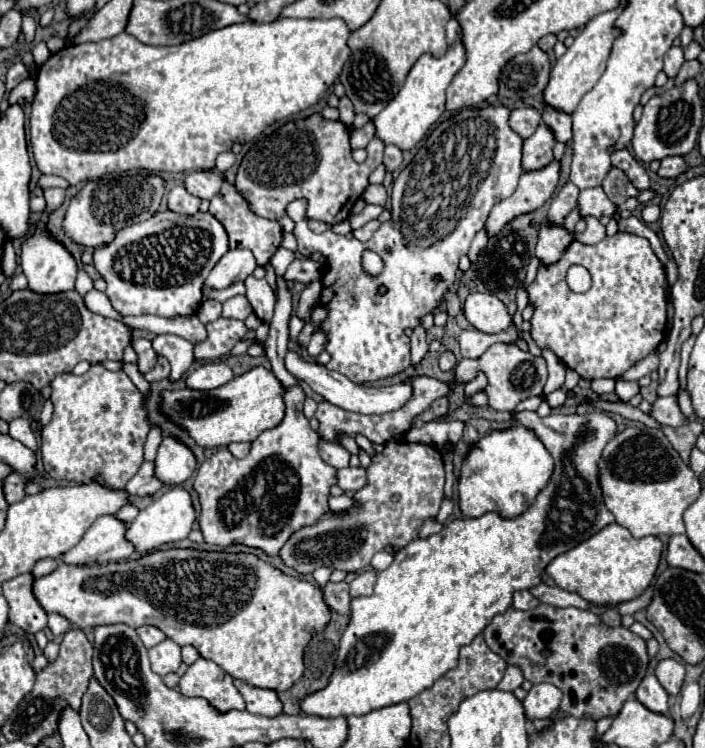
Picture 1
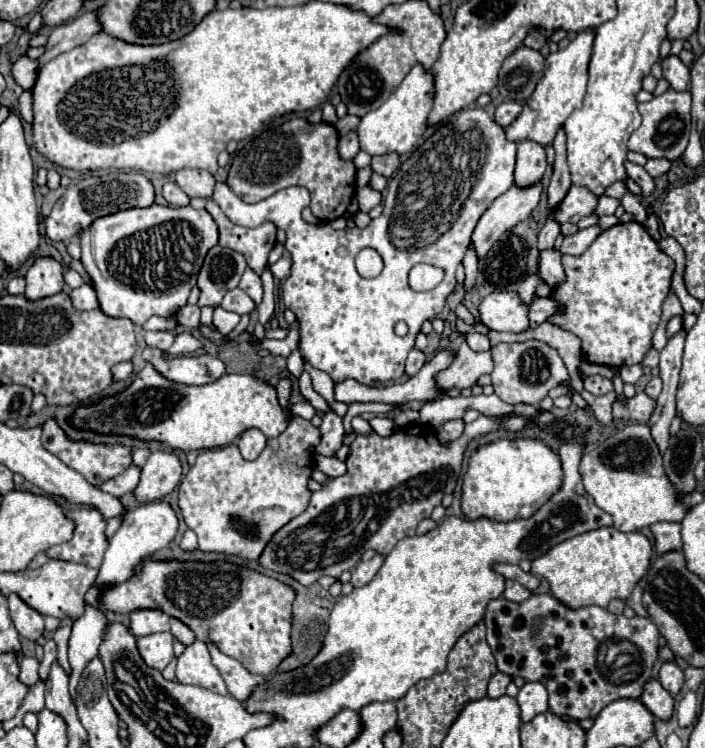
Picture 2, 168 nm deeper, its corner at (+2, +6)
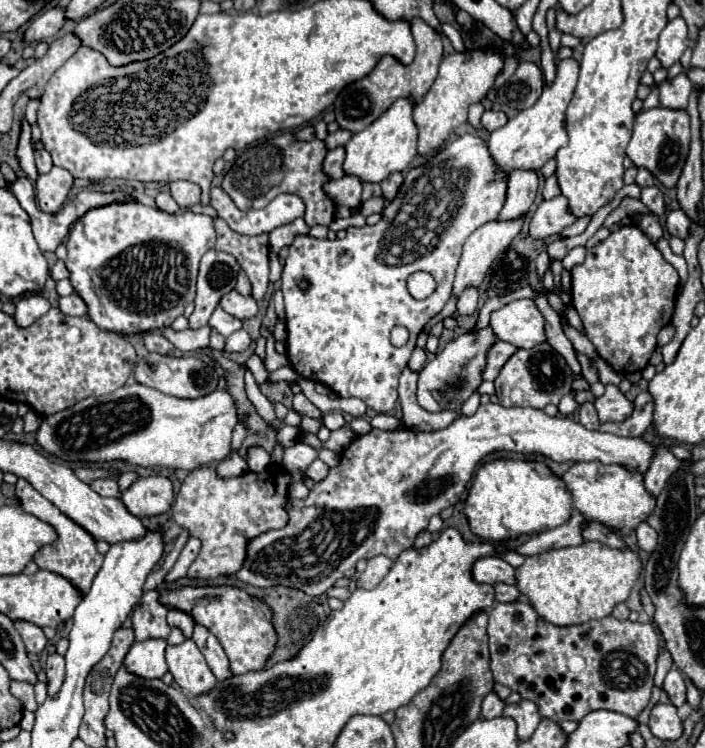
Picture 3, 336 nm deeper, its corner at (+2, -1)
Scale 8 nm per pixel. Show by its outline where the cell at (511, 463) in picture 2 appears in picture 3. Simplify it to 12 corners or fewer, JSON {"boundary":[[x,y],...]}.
{"boundary":[[493,459],[465,501],[489,543],[567,523],[573,501],[545,463]]}

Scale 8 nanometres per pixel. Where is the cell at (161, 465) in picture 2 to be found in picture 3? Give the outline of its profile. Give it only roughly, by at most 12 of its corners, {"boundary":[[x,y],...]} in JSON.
{"boundary":[[163,475],[137,479],[121,501],[139,519],[173,503]]}

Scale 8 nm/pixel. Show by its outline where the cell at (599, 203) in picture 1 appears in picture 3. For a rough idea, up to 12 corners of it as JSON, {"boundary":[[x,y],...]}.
{"boundary":[[567,199],[543,201],[529,223],[533,239],[557,235],[575,217]]}

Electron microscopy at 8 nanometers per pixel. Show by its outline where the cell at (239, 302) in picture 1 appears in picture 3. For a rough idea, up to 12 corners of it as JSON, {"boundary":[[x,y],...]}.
{"boundary":[[229,291],[219,303],[237,319],[251,319],[257,301]]}

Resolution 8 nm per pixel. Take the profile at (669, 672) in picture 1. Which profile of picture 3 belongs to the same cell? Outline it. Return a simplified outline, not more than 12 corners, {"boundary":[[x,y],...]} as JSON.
{"boundary":[[671,669],[663,689],[675,707],[685,703],[685,679]]}

